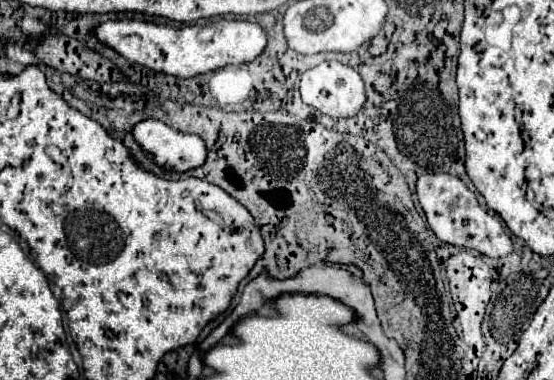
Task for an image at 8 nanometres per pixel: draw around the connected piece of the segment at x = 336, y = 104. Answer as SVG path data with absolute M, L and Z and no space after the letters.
M322 62L318 66L314 66L312 70L302 74L300 80L300 94L302 100L310 106L314 106L316 110L320 110L326 116L332 118L352 118L358 114L358 110L364 106L366 102L366 94L364 94L364 80L360 78L360 74L340 62Z

